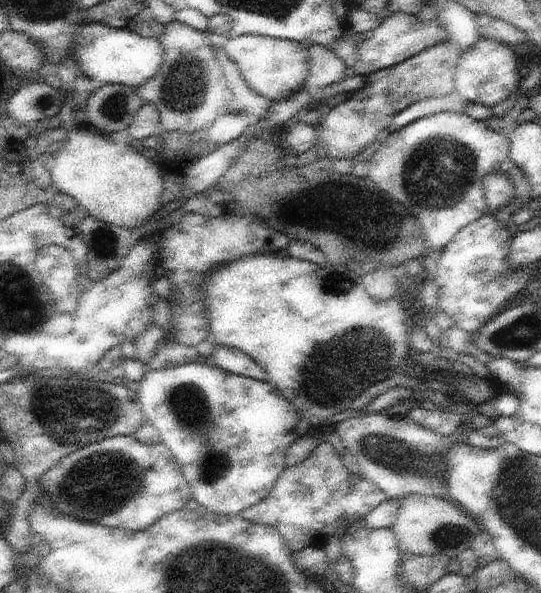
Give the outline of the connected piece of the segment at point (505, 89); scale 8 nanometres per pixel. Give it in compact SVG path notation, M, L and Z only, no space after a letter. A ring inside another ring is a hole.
M481 36L473 48L460 55L455 70L455 92L469 102L491 107L503 102L513 93L519 94L521 76L517 59L511 46Z

